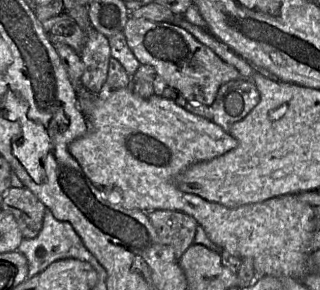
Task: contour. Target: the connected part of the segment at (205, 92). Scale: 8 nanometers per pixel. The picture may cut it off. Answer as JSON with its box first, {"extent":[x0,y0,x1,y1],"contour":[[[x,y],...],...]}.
{"extent":[122,17,243,106],"contour":[[[129,17],[122,32],[140,64],[152,66],[167,85],[180,92],[188,102],[211,106],[220,86],[243,78],[235,67],[173,23]]]}

